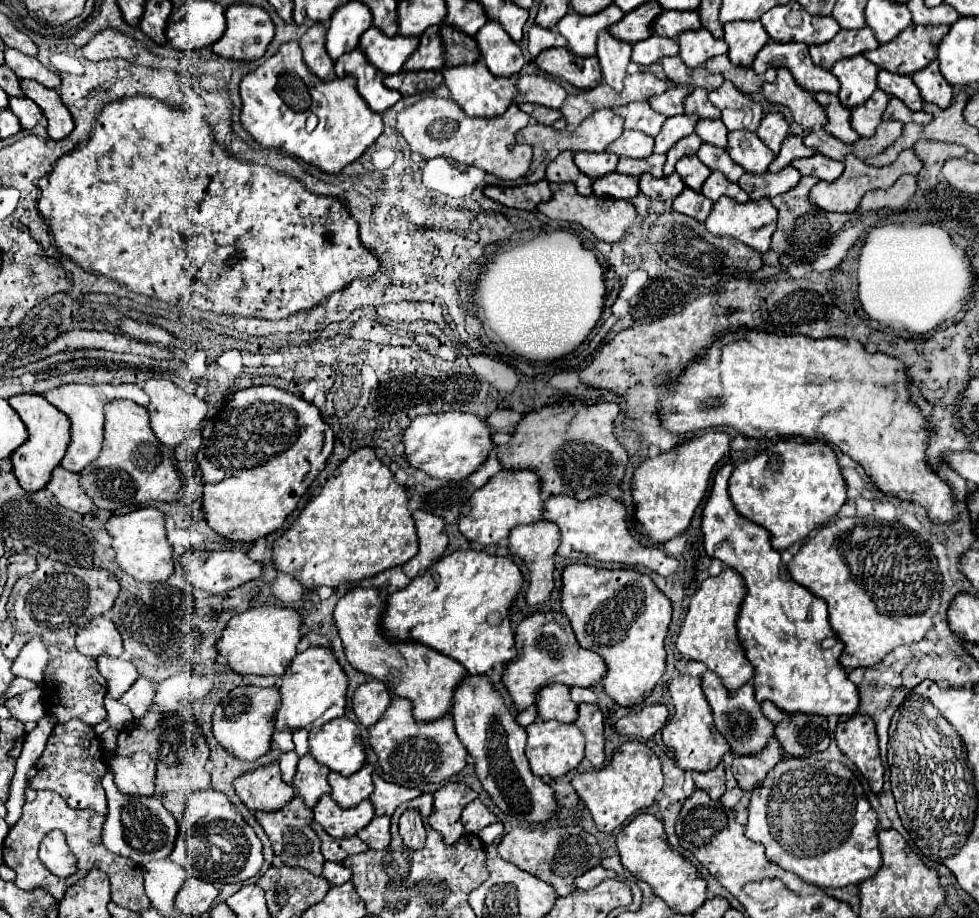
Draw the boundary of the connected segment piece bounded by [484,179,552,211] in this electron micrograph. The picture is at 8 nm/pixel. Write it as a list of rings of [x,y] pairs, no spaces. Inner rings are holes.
[[[546,179],[538,181],[534,185],[522,185],[522,187],[510,187],[510,189],[486,187],[484,193],[492,201],[498,201],[512,209],[526,209],[526,211],[534,211],[540,203],[544,203],[552,197],[552,189]]]

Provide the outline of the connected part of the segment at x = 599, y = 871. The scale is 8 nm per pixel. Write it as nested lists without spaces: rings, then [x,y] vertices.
[[[600,865],[598,867],[594,867],[594,869],[590,869],[588,873],[584,873],[584,875],[580,875],[578,879],[576,879],[576,887],[578,889],[592,889],[592,887],[596,887],[598,883],[602,883],[604,879],[616,879],[618,875],[614,873],[614,871],[608,871],[608,869],[602,869]]]

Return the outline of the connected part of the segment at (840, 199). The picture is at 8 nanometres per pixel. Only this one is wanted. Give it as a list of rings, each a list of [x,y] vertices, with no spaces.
[[[912,149],[902,151],[902,153],[898,155],[898,159],[896,159],[892,165],[888,165],[888,167],[872,167],[872,165],[866,165],[862,159],[858,159],[858,157],[854,157],[854,155],[848,155],[848,157],[844,159],[844,165],[846,165],[844,173],[842,173],[834,183],[820,181],[820,183],[816,183],[816,185],[812,187],[812,191],[810,191],[810,201],[812,201],[816,207],[826,209],[826,211],[850,213],[850,211],[854,211],[854,209],[860,205],[862,197],[864,197],[868,191],[872,191],[872,189],[886,189],[886,187],[894,185],[900,175],[904,175],[904,173],[916,175],[916,173],[922,169],[922,161],[914,155]]]

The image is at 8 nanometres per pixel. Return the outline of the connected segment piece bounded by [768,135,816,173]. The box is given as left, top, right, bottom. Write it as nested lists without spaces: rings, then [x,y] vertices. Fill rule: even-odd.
[[[788,135],[786,141],[782,143],[782,149],[780,149],[778,157],[772,161],[772,165],[768,167],[768,171],[770,171],[770,173],[782,171],[782,169],[784,169],[786,165],[790,165],[794,159],[812,157],[814,153],[816,153],[814,149],[810,149],[810,147],[806,147],[806,145],[802,143],[802,137],[798,137],[798,135]]]

